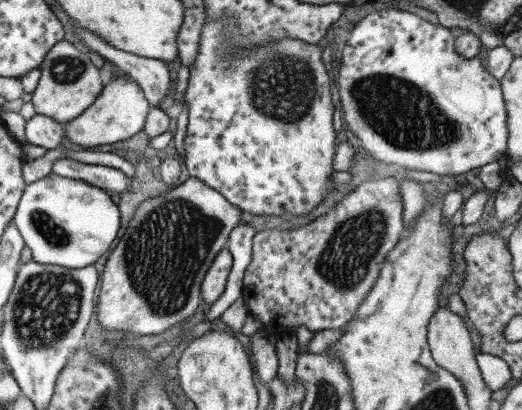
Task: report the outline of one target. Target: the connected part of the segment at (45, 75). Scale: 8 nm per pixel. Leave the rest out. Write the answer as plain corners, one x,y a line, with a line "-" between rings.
66,41
55,43
46,52
39,65
40,77
31,93
31,103
36,114
50,117
57,123
64,124
83,113
98,97
102,89
100,71
88,59
87,54
76,50

